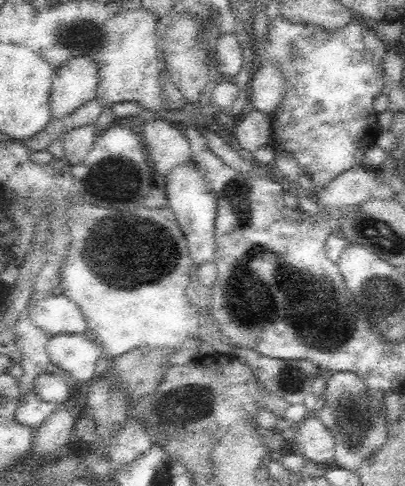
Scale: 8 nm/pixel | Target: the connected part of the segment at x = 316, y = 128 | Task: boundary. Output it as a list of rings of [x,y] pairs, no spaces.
[[[279,14],[270,21],[268,36],[260,48],[256,48],[256,57],[276,58],[287,81],[287,92],[272,116],[271,138],[278,148],[296,158],[303,174],[312,179],[314,190],[320,190],[343,172],[361,165],[366,150],[376,143],[381,130],[372,104],[384,90],[383,58],[388,50],[386,43],[370,28],[370,23],[358,18],[334,30],[315,24],[294,24]]]

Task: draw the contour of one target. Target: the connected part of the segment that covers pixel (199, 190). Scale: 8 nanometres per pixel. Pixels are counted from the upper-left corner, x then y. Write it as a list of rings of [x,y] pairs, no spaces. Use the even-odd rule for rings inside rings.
[[[186,160],[182,164],[178,164],[176,168],[172,168],[166,174],[166,194],[167,205],[174,211],[174,216],[180,225],[181,231],[184,233],[187,240],[187,249],[189,255],[195,266],[206,264],[206,262],[214,262],[214,255],[216,254],[216,241],[215,241],[215,218],[217,217],[217,196],[210,190],[210,182],[204,176],[201,170],[198,170],[197,165],[192,160]]]

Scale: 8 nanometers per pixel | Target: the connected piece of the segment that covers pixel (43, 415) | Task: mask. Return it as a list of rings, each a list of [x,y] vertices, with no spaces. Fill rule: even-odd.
[[[34,391],[22,393],[19,400],[14,420],[24,426],[38,428],[58,410],[57,404],[42,400]]]

